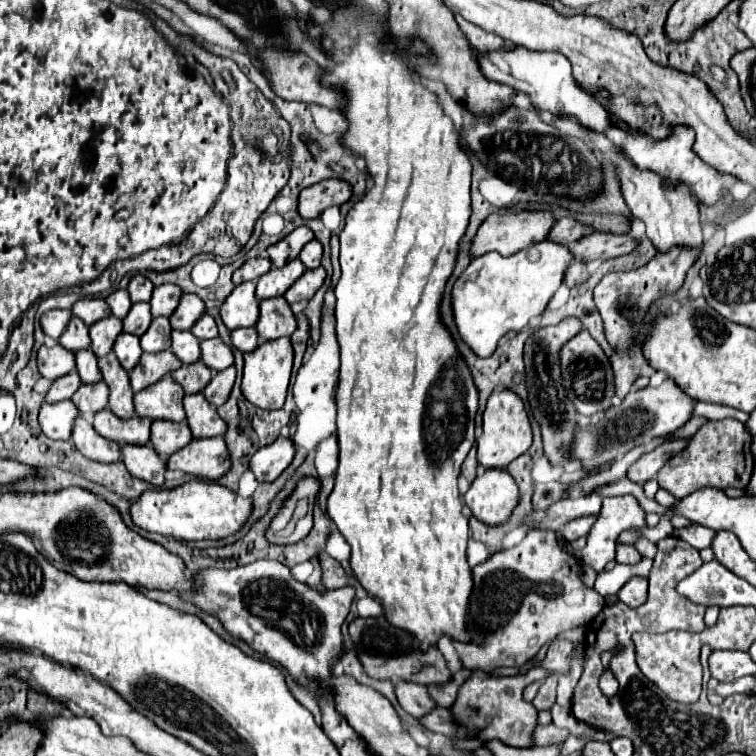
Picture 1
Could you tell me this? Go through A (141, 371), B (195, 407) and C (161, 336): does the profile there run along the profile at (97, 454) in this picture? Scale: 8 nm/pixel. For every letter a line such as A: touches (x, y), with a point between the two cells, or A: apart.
A: apart
B: apart
C: apart

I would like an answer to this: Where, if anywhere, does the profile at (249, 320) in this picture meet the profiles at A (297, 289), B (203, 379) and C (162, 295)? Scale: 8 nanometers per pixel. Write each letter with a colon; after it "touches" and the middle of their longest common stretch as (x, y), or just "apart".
A: apart
B: apart
C: apart

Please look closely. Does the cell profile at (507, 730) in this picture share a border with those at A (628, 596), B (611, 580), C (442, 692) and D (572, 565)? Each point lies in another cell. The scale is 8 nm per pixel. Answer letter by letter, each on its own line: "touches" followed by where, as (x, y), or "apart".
A: apart
B: apart
C: touches (459, 689)
D: touches (480, 669)

